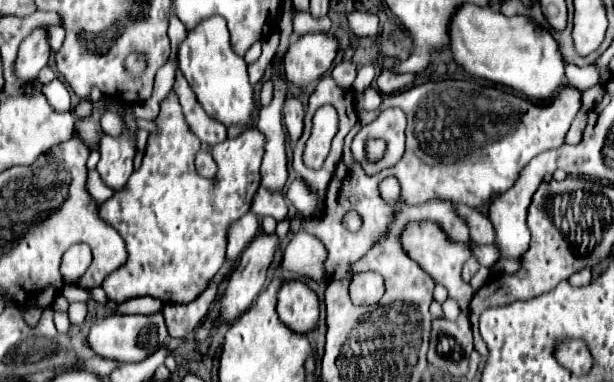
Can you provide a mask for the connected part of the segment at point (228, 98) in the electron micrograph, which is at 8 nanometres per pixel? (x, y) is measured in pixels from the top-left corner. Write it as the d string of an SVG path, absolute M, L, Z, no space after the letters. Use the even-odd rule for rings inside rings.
M208 17L194 29L188 29L186 39L178 47L178 67L196 93L200 105L212 119L224 125L250 121L250 111L256 105L254 89L248 83L244 59L230 47L230 35L224 19Z

